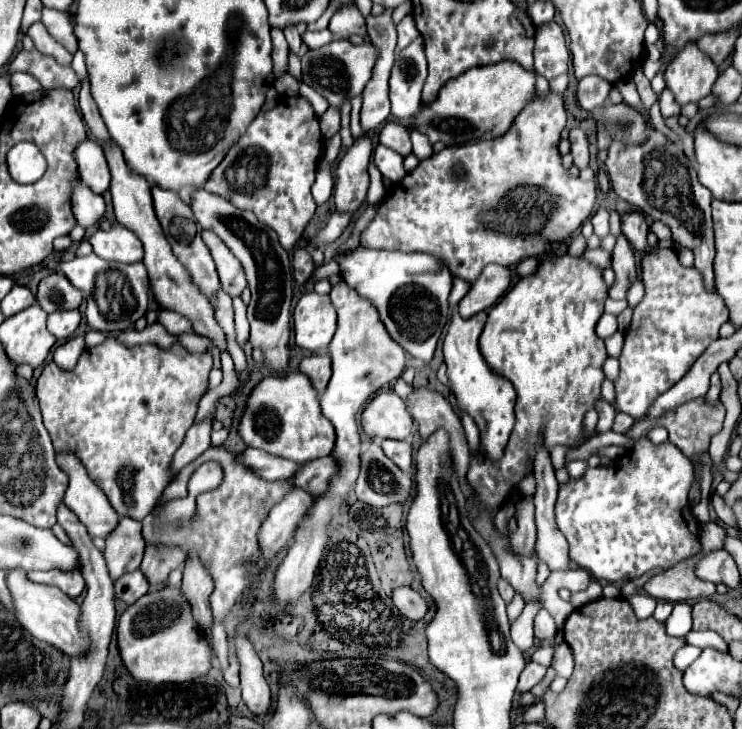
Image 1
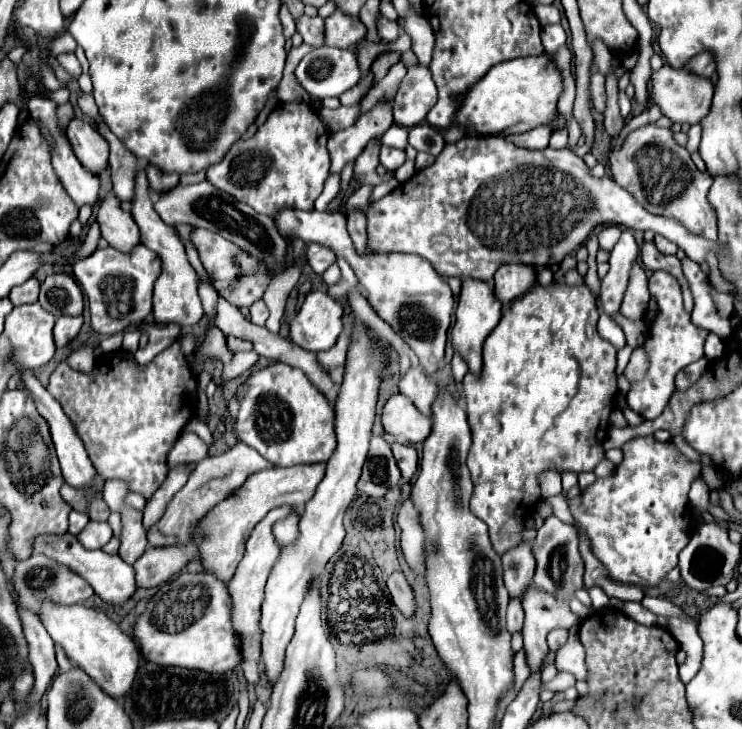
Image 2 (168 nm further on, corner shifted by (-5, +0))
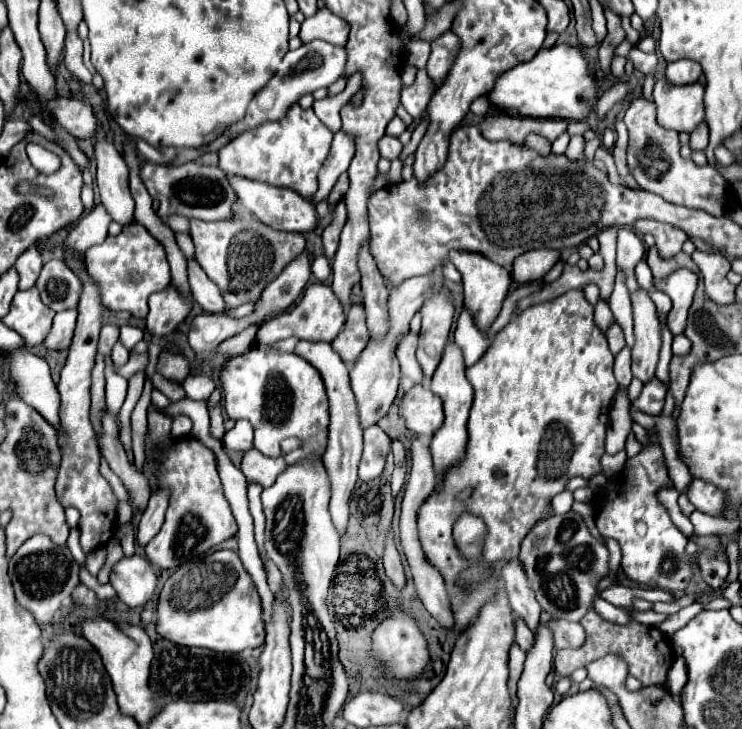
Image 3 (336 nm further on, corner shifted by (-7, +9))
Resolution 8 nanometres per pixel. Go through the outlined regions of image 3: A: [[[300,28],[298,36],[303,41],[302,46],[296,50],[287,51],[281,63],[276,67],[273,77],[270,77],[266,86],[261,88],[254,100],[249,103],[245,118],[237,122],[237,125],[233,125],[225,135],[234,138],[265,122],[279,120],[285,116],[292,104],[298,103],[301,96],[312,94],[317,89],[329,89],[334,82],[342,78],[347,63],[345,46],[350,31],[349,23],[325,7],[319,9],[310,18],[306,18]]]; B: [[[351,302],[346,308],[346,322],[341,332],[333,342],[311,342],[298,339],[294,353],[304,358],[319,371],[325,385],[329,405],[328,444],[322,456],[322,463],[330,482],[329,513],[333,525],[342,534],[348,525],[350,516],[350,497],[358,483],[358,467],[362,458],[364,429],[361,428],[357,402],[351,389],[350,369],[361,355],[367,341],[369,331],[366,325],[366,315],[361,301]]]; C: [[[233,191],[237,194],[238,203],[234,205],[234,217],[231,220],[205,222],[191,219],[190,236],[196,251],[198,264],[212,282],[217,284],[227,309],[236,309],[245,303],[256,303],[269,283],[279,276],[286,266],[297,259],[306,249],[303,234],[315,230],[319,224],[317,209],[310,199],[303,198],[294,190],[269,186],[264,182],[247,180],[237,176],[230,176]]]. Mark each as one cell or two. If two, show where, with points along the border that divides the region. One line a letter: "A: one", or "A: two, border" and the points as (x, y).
A: two, border (303, 43), (318, 38), (344, 47)
B: two, border (330, 343), (332, 349), (349, 369)
C: two, border (238, 203), (262, 223), (275, 229), (297, 232), (302, 235)

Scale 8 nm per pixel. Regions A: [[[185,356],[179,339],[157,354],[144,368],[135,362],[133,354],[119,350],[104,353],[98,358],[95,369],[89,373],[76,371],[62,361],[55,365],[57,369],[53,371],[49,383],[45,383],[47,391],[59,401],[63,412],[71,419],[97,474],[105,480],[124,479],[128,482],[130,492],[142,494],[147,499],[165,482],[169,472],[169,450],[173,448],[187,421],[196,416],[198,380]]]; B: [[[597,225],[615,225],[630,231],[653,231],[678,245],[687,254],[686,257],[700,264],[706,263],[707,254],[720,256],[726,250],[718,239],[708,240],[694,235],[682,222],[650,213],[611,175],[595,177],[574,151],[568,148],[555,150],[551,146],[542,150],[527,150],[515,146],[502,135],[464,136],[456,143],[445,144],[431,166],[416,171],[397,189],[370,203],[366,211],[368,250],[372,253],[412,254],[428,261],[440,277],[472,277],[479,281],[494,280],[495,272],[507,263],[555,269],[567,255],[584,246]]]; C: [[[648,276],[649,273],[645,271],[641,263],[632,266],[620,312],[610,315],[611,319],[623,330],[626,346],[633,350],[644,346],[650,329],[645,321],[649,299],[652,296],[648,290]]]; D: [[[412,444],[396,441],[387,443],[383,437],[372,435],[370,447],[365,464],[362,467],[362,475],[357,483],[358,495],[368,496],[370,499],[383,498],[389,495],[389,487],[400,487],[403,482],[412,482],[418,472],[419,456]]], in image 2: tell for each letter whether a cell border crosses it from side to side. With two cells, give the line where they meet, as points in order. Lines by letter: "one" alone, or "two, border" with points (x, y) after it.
A: one
B: one
C: two, border (619, 312), (632, 321), (644, 320)
D: two, border (390, 444), (389, 446), (400, 471), (402, 482)

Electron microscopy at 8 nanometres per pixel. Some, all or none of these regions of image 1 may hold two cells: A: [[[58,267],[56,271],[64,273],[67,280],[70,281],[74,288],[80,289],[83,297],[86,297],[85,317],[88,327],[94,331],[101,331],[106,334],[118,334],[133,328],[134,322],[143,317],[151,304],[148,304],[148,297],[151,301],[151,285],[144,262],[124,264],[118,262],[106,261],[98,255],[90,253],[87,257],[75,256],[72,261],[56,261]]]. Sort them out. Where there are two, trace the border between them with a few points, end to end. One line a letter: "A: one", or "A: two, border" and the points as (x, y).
A: one

